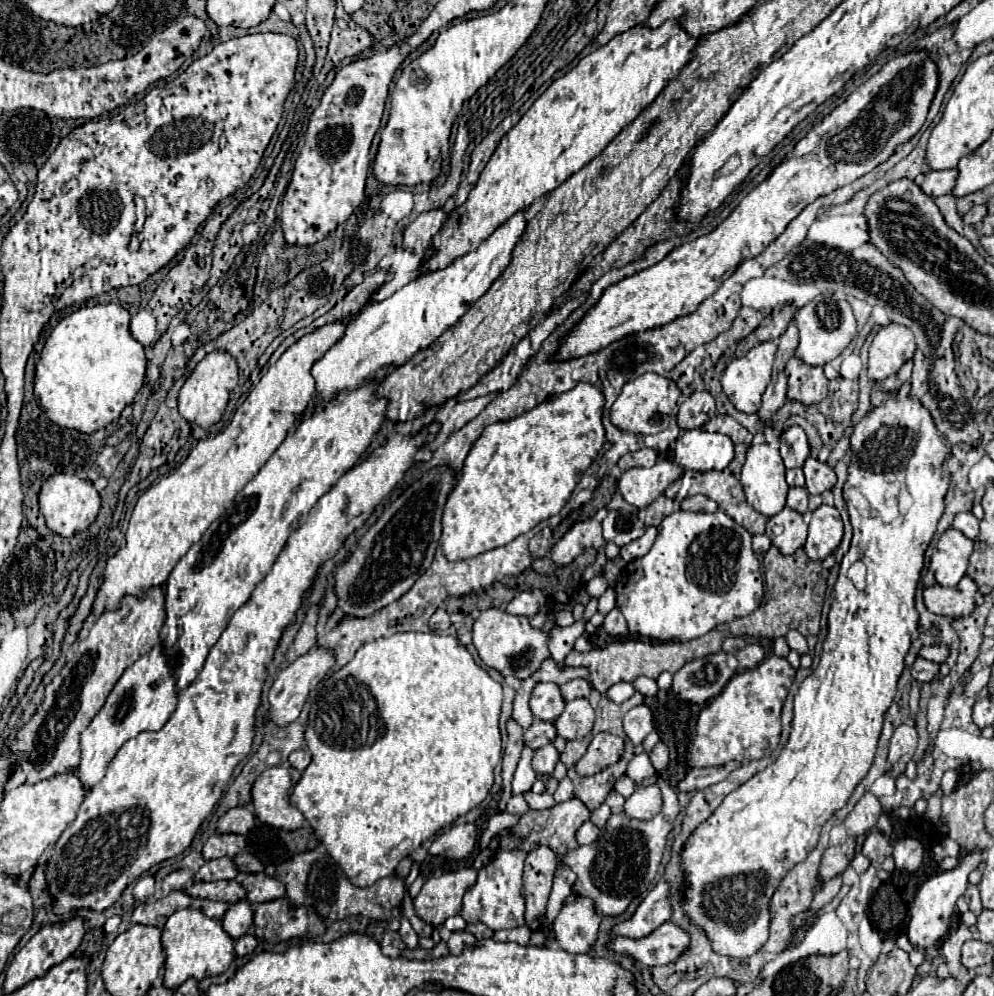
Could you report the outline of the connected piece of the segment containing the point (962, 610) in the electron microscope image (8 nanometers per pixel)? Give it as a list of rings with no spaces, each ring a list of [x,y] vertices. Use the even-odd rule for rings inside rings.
[[[965,575],[955,587],[941,587],[941,585],[927,587],[923,591],[923,597],[925,597],[925,607],[931,613],[959,619],[959,617],[969,617],[973,613],[975,593],[977,593],[975,581]]]

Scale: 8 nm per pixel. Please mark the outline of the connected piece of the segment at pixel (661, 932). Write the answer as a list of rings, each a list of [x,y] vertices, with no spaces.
[[[667,921],[641,939],[613,937],[607,943],[607,949],[615,951],[617,955],[633,957],[647,967],[653,967],[673,963],[687,949],[687,945],[689,945],[687,933],[681,927]]]

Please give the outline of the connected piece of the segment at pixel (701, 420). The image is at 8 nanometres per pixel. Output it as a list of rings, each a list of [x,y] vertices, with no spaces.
[[[697,391],[693,393],[687,401],[679,405],[677,413],[677,425],[681,429],[699,429],[703,427],[709,419],[717,415],[715,411],[715,399],[707,391]]]

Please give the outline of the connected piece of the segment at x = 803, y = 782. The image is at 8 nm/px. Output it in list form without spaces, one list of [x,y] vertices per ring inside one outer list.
[[[903,397],[903,399],[891,399],[879,407],[875,407],[873,411],[869,411],[865,415],[865,419],[861,423],[855,425],[853,435],[851,435],[851,463],[849,463],[849,477],[847,483],[843,487],[843,497],[847,501],[847,511],[851,517],[851,525],[853,525],[853,541],[851,541],[851,549],[849,553],[843,557],[841,569],[839,569],[839,577],[835,583],[835,601],[831,605],[829,611],[829,633],[827,639],[823,643],[823,653],[821,653],[821,661],[817,665],[817,669],[811,673],[811,677],[807,677],[801,685],[799,691],[795,695],[795,717],[793,717],[793,725],[791,725],[791,735],[787,745],[781,749],[779,757],[775,763],[771,763],[765,771],[753,775],[747,783],[743,783],[739,789],[735,789],[733,793],[729,793],[723,803],[717,807],[717,811],[707,817],[707,821],[699,823],[699,827],[691,833],[691,837],[685,841],[683,851],[681,851],[681,869],[685,871],[685,881],[687,881],[687,889],[685,889],[685,901],[683,901],[683,911],[689,917],[689,921],[693,925],[697,925],[699,931],[705,933],[705,937],[711,941],[711,949],[719,955],[727,955],[727,957],[751,957],[753,953],[757,953],[767,937],[769,937],[769,901],[775,893],[775,889],[779,887],[779,881],[787,875],[787,871],[797,865],[799,861],[805,861],[807,853],[817,845],[821,827],[835,815],[835,811],[843,809],[843,805],[847,805],[847,799],[851,797],[853,789],[857,787],[857,783],[867,775],[873,757],[875,757],[875,749],[877,749],[877,741],[881,735],[881,723],[883,723],[883,715],[889,709],[895,691],[897,691],[897,679],[905,667],[903,659],[911,647],[911,639],[917,631],[917,623],[919,623],[919,615],[915,611],[915,589],[921,577],[921,569],[923,569],[923,555],[925,549],[929,545],[929,541],[933,539],[935,527],[943,515],[943,499],[945,493],[949,489],[949,471],[947,471],[947,459],[951,457],[951,443],[937,431],[933,417],[929,415],[929,411],[919,403],[913,401],[911,397]]]

